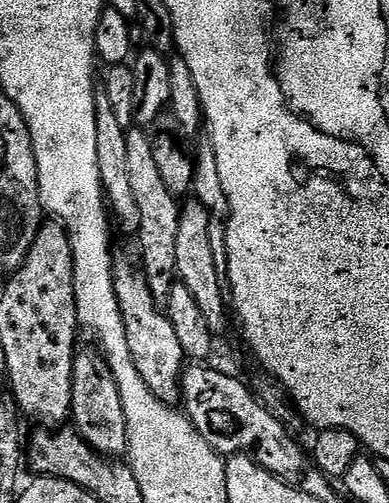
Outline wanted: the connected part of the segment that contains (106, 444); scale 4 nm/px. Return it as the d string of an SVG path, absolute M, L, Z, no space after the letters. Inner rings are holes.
M80 347L73 362L71 420L82 440L104 458L119 458L127 450L125 406L117 390L115 375L98 347ZM76 424L76 425L75 425ZM120 455L120 456L119 456Z

